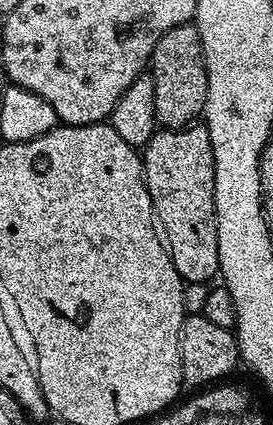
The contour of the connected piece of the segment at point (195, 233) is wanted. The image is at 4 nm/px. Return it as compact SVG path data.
M193 122L186 128L160 128L142 149L144 181L152 199L152 210L158 221L159 231L174 262L174 270L190 284L208 284L217 279L218 226L214 202L214 150L210 146L210 134L203 123Z

